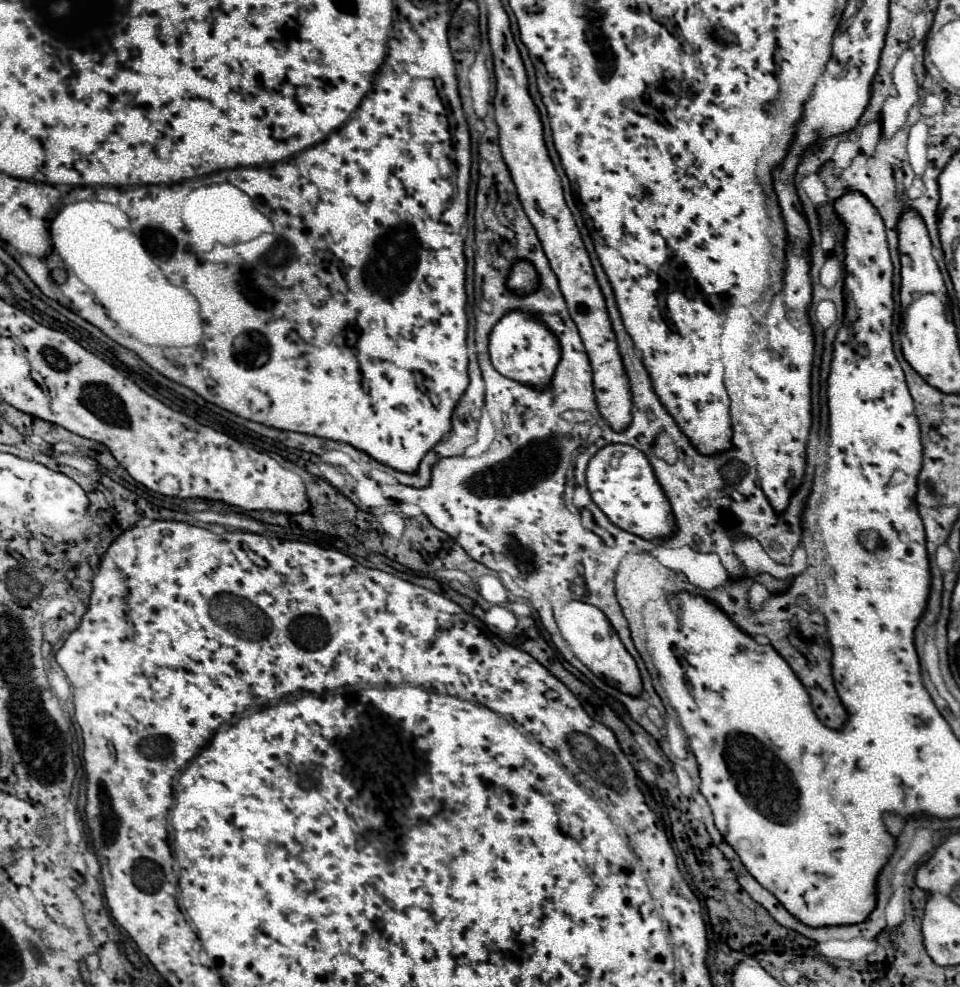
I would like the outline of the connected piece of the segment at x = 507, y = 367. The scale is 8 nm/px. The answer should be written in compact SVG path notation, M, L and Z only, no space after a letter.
M513 309L495 323L489 337L489 355L493 367L501 375L535 391L543 391L551 385L551 379L559 365L561 345L555 333L535 313Z

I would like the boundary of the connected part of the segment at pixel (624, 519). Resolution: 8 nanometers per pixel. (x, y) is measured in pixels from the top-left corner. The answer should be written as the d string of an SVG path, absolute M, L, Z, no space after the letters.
M607 445L595 453L587 465L587 487L595 505L619 529L645 541L673 537L677 531L671 505L657 483L647 457L631 445Z

